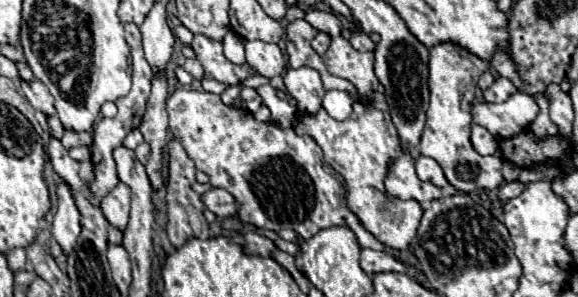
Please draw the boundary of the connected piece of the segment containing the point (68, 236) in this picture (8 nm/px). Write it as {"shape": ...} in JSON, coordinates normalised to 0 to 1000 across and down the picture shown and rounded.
{"shape":[[[112,613],[102,620],[99,660],[102,660],[102,700],[88,747],[88,788],[99,808],[99,822],[109,835],[109,848],[123,855],[130,835],[130,815],[133,815],[133,795],[140,781],[140,754],[137,754],[140,721],[130,694],[119,620],[112,620]]]}

